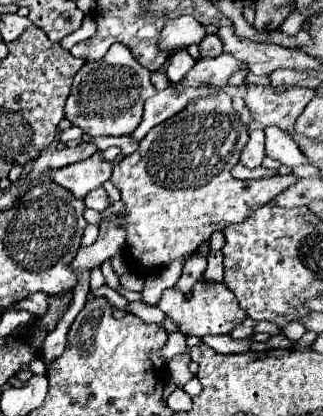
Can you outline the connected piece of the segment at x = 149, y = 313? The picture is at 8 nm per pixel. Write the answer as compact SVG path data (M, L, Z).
M127 302L127 310L145 322L157 322L157 324L161 324L165 316L161 310L157 310L157 306L147 306L143 302Z

